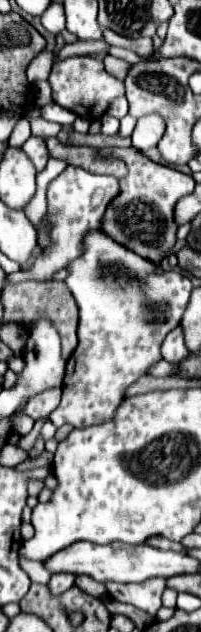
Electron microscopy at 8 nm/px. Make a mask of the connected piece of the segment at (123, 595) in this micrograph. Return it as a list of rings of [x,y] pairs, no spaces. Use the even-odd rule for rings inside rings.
[[[152,578],[152,580],[144,580],[140,584],[118,584],[118,582],[108,582],[106,584],[108,594],[118,600],[118,602],[126,602],[132,604],[144,612],[150,612],[152,616],[156,616],[158,608],[162,606],[160,596],[166,588],[166,580],[164,578]]]

